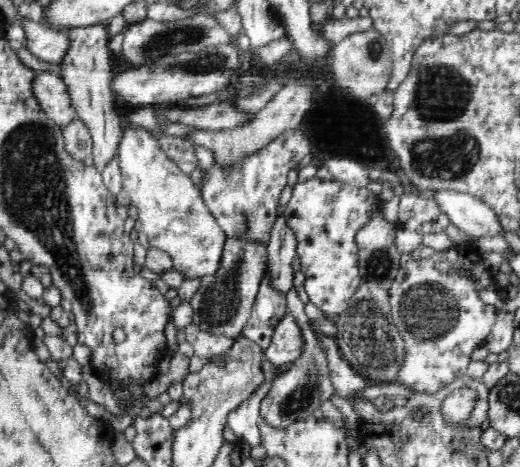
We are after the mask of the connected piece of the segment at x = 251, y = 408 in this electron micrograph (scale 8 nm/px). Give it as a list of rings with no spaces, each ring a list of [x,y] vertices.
[[[265,378],[264,385],[258,388],[257,392],[227,418],[227,425],[234,431],[237,440],[249,445],[250,448],[261,446],[261,435],[259,434],[259,424],[261,419],[260,408],[262,400],[271,390],[273,380]]]

